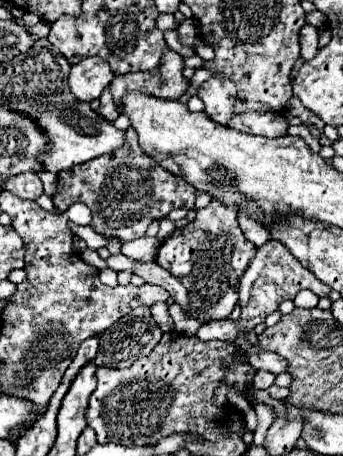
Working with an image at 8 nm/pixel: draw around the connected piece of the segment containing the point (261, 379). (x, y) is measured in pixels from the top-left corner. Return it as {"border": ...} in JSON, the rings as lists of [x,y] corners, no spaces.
{"border":[[[258,371],[254,377],[254,389],[268,389],[274,383],[274,375],[268,371]]]}

